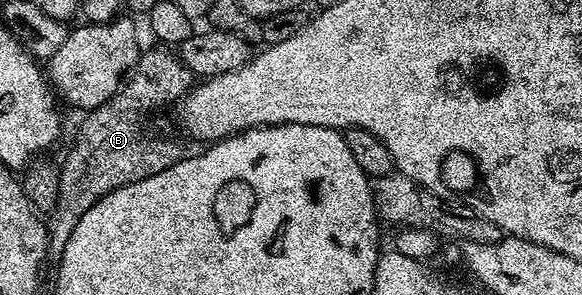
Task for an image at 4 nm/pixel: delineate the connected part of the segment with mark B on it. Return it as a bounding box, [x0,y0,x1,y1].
[46,45,193,257]

